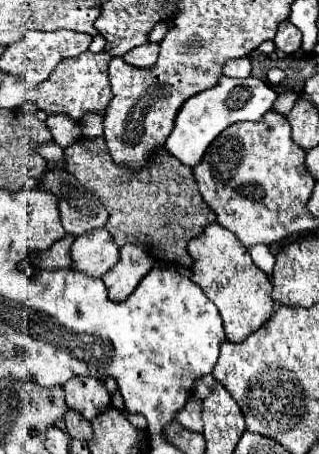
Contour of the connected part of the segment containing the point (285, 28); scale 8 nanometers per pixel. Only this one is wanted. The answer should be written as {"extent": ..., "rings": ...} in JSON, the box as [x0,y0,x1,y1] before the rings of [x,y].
{"extent":[273,21,301,55],"rings":[[[283,21],[283,23],[279,25],[279,29],[277,29],[277,35],[275,35],[273,43],[275,43],[275,47],[281,49],[283,53],[293,55],[293,53],[299,51],[299,47],[301,47],[301,31],[299,31],[295,25],[291,25],[289,21]]]}

